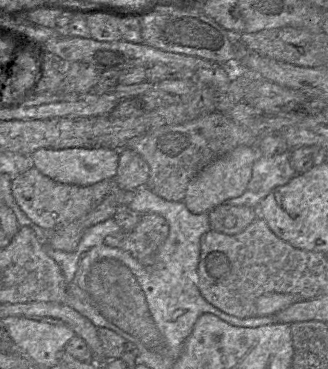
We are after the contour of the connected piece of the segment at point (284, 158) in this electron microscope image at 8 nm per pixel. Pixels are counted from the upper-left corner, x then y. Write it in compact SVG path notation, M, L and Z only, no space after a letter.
M291 149L272 157L259 155L252 166L251 179L245 192L225 203L255 209L273 189L287 184L296 175L290 164L290 155Z

